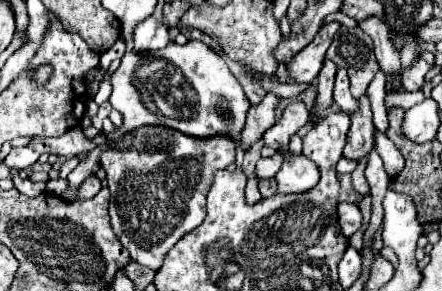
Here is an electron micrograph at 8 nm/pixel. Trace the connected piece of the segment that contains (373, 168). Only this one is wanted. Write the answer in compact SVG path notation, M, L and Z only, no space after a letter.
M374 144L373 150L368 155L368 164L364 171L370 185L372 197L372 219L370 219L370 225L368 225L366 233L364 233L364 243L370 241L370 237L374 235L374 229L382 221L382 215L384 215L382 213L382 199L389 185L389 177L384 171L383 162L375 149Z

